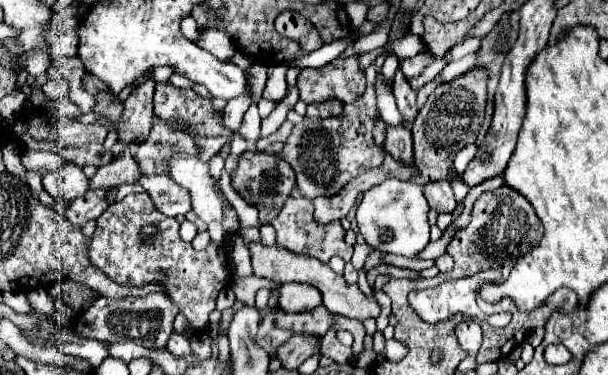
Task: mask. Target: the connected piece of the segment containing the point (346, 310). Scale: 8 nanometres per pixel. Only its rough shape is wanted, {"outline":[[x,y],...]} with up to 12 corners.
{"outline":[[238,222],[254,276],[320,290],[324,306],[356,320],[380,306],[328,264],[264,246],[258,226]]}

